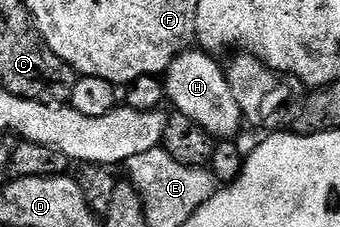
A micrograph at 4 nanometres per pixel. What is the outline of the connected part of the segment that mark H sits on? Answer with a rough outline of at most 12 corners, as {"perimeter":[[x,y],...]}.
{"perimeter":[[202,50],[166,70],[165,96],[211,137],[244,123],[224,65]]}

